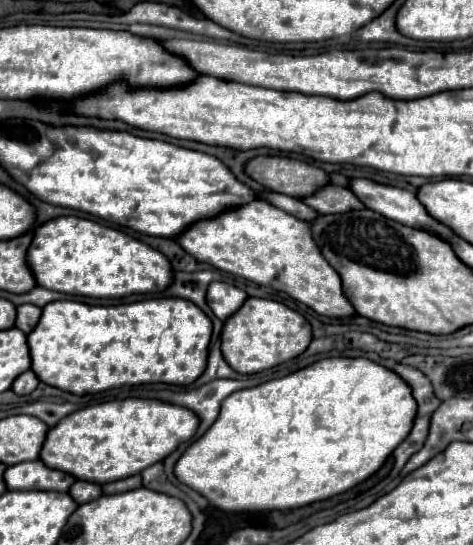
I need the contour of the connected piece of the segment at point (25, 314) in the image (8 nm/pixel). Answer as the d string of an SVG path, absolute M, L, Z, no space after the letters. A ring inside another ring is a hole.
M20 305L18 307L18 317L16 317L16 327L22 329L28 335L36 327L40 315L42 315L40 307L36 307L36 305Z

